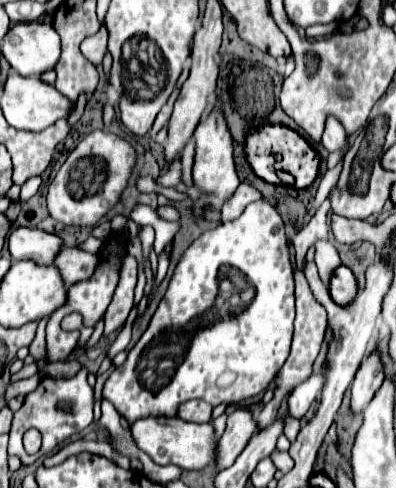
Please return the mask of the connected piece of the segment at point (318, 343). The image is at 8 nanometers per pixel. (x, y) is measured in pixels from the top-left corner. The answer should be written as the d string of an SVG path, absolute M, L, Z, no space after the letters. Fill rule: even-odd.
M294 265L294 279L296 279L296 323L294 323L294 339L292 339L292 351L290 357L286 359L286 363L282 365L282 369L276 373L276 389L274 389L274 397L272 401L264 407L264 411L258 415L258 429L266 427L268 423L272 423L276 419L276 413L282 405L282 401L294 391L294 387L298 383L304 383L310 375L312 375L312 363L320 353L322 347L322 339L324 339L324 329L326 329L326 309L322 303L318 303L318 299L314 297L308 279L304 275L304 271L300 267Z

